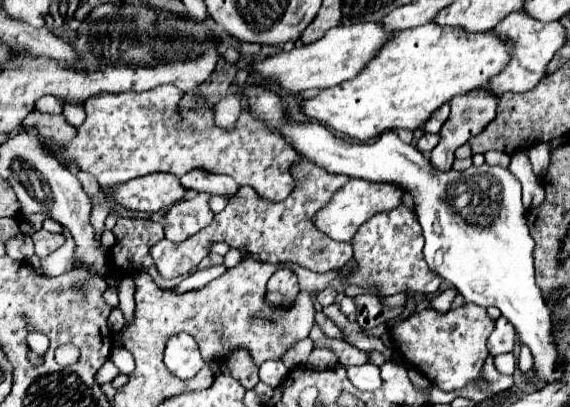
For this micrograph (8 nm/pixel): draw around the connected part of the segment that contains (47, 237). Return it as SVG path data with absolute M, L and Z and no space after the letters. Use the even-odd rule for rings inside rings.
M40 229L40 235L32 235L32 241L34 241L34 253L38 257L46 257L64 245L64 235Z

